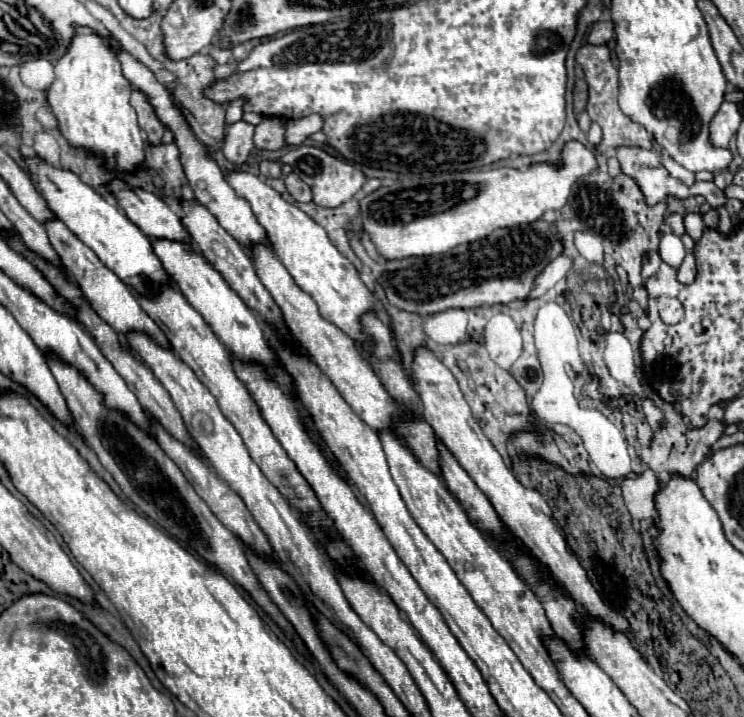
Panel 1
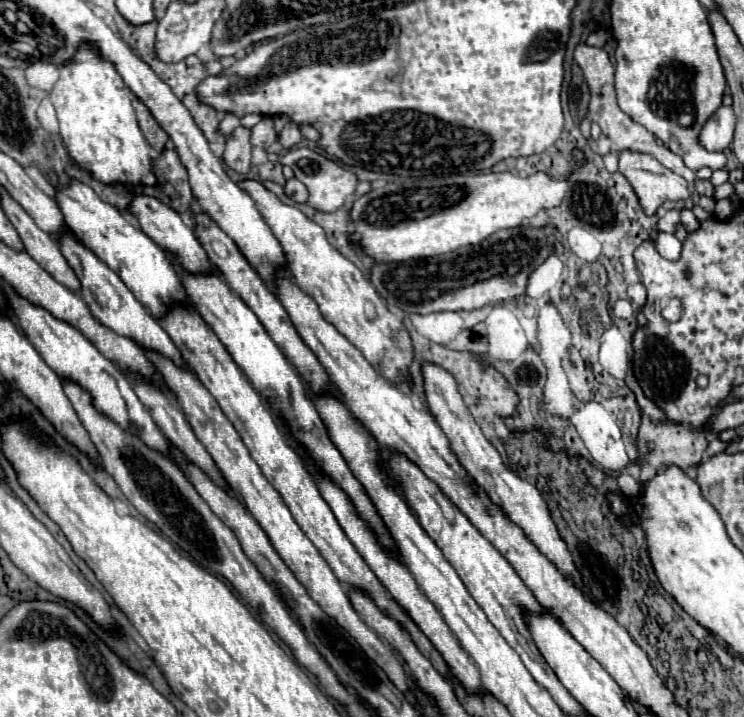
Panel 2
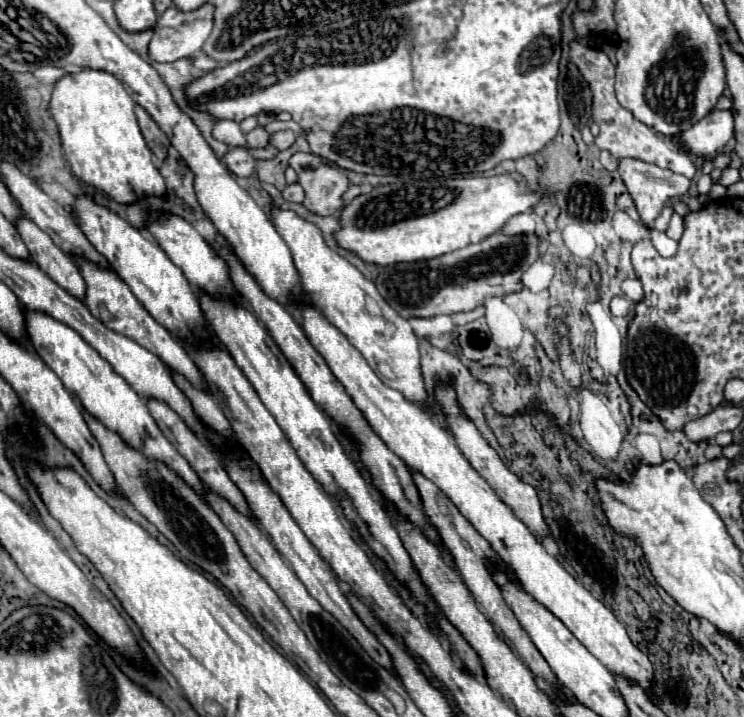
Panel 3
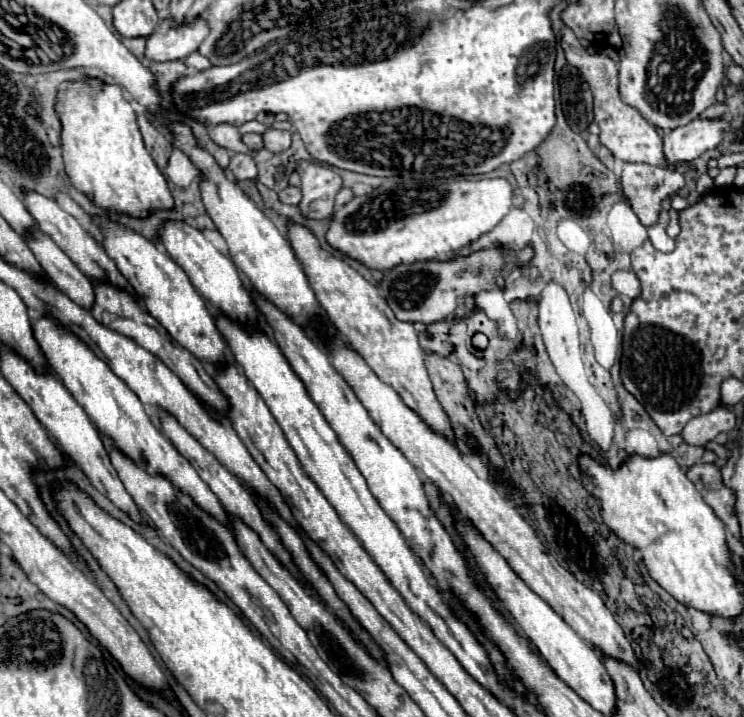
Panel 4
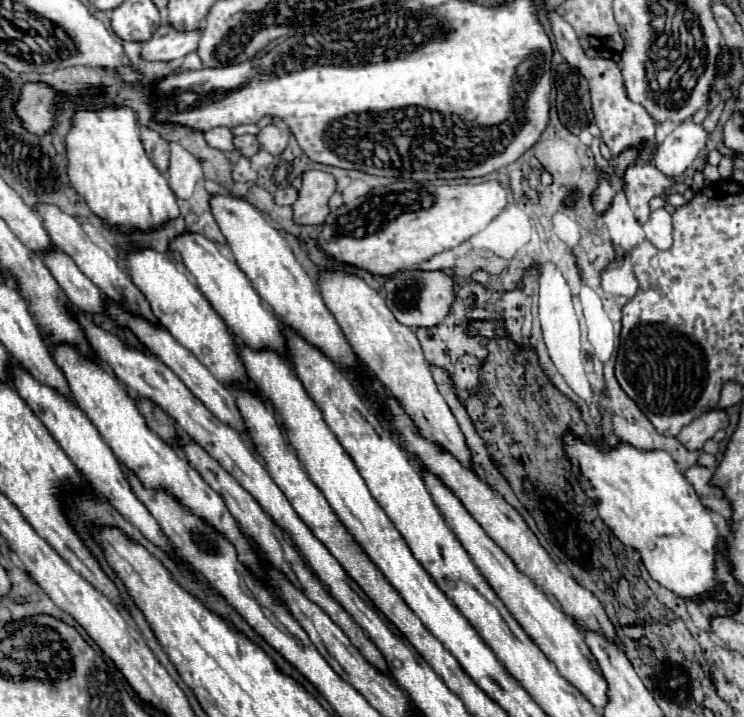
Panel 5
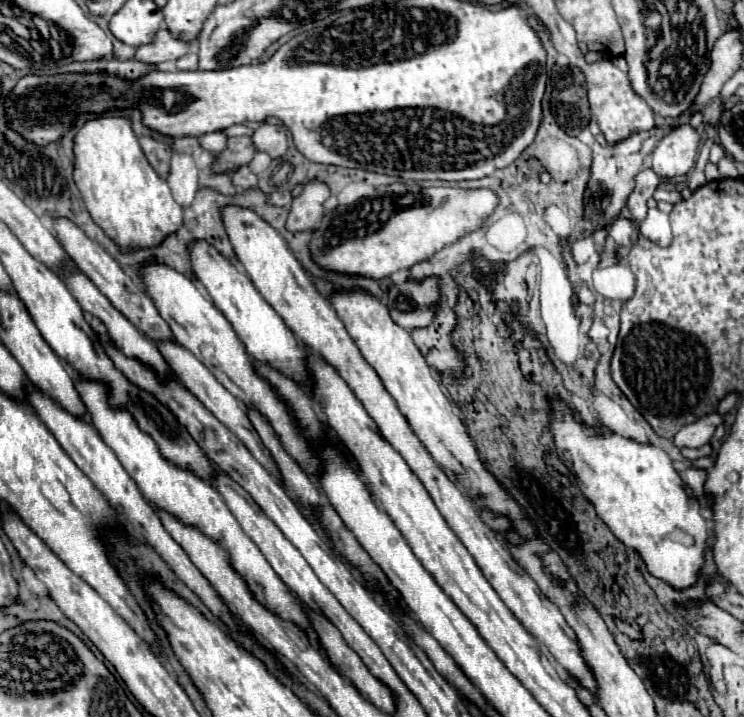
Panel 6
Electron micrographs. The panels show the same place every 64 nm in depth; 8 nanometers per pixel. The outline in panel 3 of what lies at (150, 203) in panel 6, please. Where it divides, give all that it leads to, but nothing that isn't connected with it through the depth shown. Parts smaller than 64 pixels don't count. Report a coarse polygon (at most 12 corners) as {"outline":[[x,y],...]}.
{"outline":[[64,74],[50,110],[76,178],[118,202],[164,178],[114,74]]}

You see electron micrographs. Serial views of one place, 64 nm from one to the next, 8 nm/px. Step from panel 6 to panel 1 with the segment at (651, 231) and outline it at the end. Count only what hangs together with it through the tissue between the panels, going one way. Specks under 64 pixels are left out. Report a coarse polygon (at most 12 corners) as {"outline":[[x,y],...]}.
{"outline":[[662,234],[658,254],[678,270],[684,252],[676,234]]}

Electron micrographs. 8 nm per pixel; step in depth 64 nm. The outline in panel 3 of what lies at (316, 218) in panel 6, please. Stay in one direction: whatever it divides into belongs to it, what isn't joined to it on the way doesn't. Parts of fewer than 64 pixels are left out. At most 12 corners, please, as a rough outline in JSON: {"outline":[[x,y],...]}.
{"outline":[[312,152],[288,164],[306,192],[302,204],[328,216],[344,206],[350,180]]}

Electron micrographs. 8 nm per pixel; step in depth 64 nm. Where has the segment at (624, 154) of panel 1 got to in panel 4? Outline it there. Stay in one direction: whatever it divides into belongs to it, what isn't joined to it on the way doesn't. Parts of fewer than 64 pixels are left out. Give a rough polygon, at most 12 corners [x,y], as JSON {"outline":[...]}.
{"outline":[[624,162],[624,196],[644,226],[686,184],[680,172]]}

